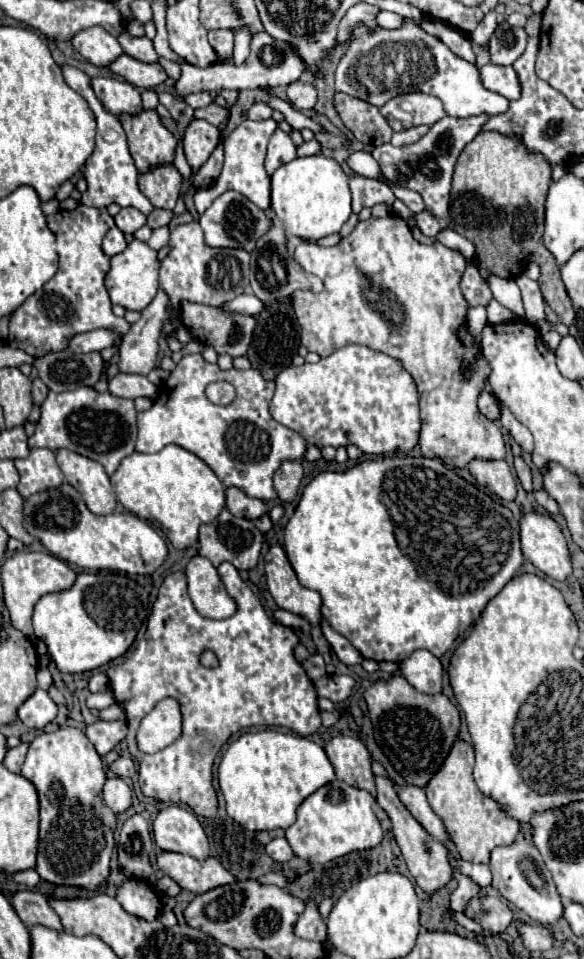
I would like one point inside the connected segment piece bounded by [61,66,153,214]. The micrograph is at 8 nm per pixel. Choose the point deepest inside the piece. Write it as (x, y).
(111, 176)

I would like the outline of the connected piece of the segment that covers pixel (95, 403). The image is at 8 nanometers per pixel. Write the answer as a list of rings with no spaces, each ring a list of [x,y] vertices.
[[[83,386],[71,392],[49,392],[41,404],[41,418],[35,434],[29,438],[29,448],[69,448],[81,456],[97,460],[105,466],[107,474],[113,474],[119,462],[135,450],[137,440],[137,410],[133,400],[113,396],[109,390],[97,392],[91,386]]]

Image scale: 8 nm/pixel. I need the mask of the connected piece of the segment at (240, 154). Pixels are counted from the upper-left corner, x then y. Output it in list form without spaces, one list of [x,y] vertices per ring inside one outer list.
[[[273,118],[269,120],[261,120],[261,122],[253,122],[253,120],[245,120],[243,124],[239,124],[233,132],[229,132],[223,138],[223,152],[225,152],[225,162],[223,162],[223,170],[219,174],[219,178],[207,188],[207,190],[195,190],[193,194],[193,202],[195,202],[195,210],[199,214],[203,214],[211,202],[215,200],[215,196],[223,194],[225,190],[237,190],[243,196],[247,196],[251,202],[255,202],[259,208],[267,210],[269,204],[269,194],[271,194],[271,178],[265,170],[265,154],[267,154],[267,142],[271,138],[271,132],[277,128],[277,122]]]

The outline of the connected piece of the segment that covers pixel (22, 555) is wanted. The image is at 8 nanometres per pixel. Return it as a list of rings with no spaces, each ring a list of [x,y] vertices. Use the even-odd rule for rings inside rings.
[[[15,552],[13,556],[9,556],[1,570],[1,582],[5,590],[5,606],[9,610],[13,626],[31,638],[33,636],[31,614],[33,614],[35,602],[43,594],[67,590],[75,582],[75,576],[77,574],[67,566],[67,562],[59,560],[49,552]]]

